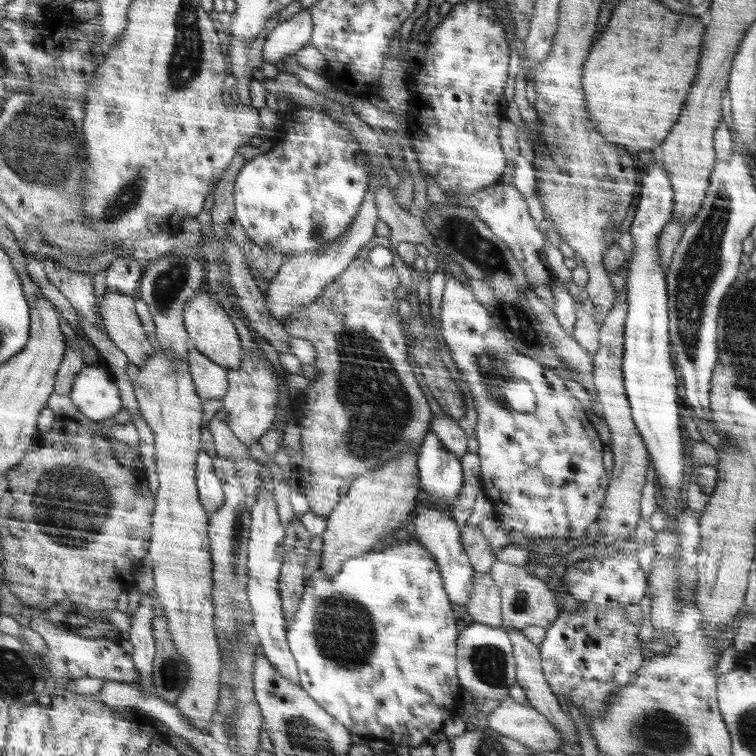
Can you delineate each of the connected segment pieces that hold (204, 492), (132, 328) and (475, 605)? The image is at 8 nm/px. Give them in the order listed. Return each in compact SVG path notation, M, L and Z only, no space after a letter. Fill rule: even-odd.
M200 450L196 464L196 481L198 482L199 499L208 516L212 516L224 504L224 492L221 481L216 477L212 466L213 458L204 450Z
M106 292L98 311L103 319L102 330L110 340L138 368L155 354L156 344L147 336L142 318L136 316L134 300L130 295L119 292Z
M475 572L471 598L465 608L473 622L503 627L500 589L487 573Z

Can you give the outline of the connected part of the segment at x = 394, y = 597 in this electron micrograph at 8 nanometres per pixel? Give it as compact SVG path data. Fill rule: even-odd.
M414 537L411 538L411 541L399 541L398 546L388 546L385 550L381 552L368 552L363 554L362 556L351 557L343 564L343 568L339 574L335 576L332 580L321 572L321 568L318 567L310 577L308 582L305 582L305 589L302 595L302 601L300 601L300 605L298 605L298 611L296 611L296 615L294 619L292 619L289 624L286 624L286 636L287 643L293 657L295 658L297 664L297 671L299 672L299 684L308 692L308 694L320 705L322 708L331 714L338 722L341 722L350 732L352 732L352 726L354 726L354 734L358 734L358 736L364 736L364 734L370 734L370 736L374 736L374 738L388 738L388 740L392 740L394 738L394 744L400 743L400 746L408 746L411 750L414 748L420 747L422 742L426 740L426 738L430 738L432 734L436 734L440 728L442 728L442 724L446 718L450 718L450 714L452 714L452 710L454 710L454 704L456 704L456 696L458 696L458 692L460 692L460 683L459 678L457 677L457 662L456 662L456 636L459 635L459 627L458 622L456 621L455 616L455 608L451 603L450 597L446 591L446 586L443 584L443 575L439 571L439 565L436 564L434 556L428 553L428 550L424 549L424 546L418 543Z

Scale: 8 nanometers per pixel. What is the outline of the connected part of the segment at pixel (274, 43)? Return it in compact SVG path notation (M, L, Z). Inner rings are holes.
M302 8L292 18L277 25L265 39L263 63L275 65L288 55L295 55L310 43L311 31L312 16L307 8Z

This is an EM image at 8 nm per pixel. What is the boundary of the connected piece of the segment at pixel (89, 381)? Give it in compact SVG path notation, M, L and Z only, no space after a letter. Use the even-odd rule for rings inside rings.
M83 365L70 397L84 416L96 422L113 418L122 410L120 392L102 366Z

